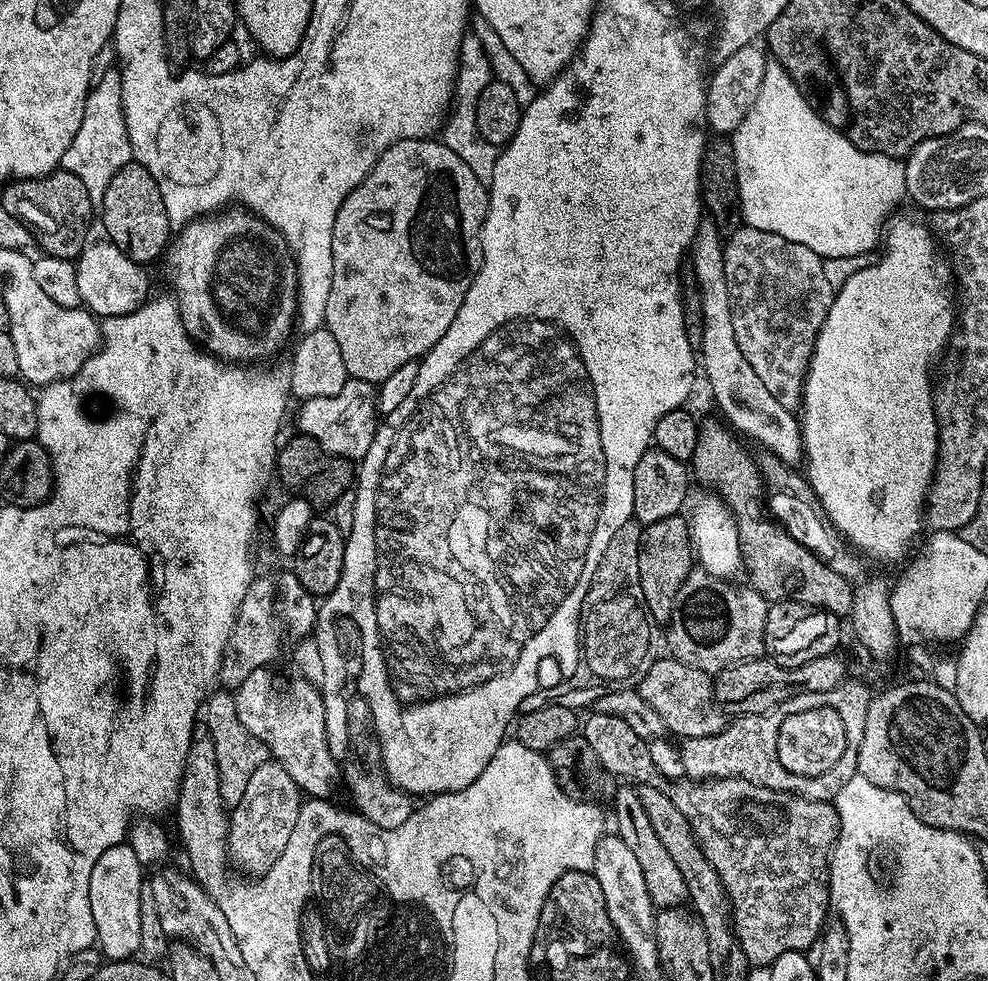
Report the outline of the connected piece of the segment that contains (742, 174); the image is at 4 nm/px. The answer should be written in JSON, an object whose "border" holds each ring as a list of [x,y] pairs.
{"border":[[[777,60],[768,62],[758,102],[730,141],[737,158],[743,223],[810,246],[824,260],[875,253],[886,217],[897,211],[896,203],[908,191],[905,161],[849,148],[813,116],[809,100],[801,97],[797,82]]]}

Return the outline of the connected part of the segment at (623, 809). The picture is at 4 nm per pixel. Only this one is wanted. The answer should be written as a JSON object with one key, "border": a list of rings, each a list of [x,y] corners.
{"border":[[[631,783],[624,784],[616,792],[612,800],[612,812],[616,815],[615,835],[626,842],[627,848],[634,853],[642,870],[642,878],[646,878],[646,888],[650,890],[650,898],[657,909],[675,908],[688,900],[686,882],[682,882],[682,873],[677,864],[670,858],[670,854],[662,847],[658,833],[654,830],[650,818],[642,807],[642,798],[638,798],[636,788]]]}

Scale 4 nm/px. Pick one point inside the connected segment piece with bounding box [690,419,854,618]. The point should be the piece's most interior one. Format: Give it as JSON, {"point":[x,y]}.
{"point":[779,568]}

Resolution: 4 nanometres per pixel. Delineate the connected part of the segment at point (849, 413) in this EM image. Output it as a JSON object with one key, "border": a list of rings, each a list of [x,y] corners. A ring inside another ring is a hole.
{"border":[[[896,214],[891,217],[890,223],[886,228],[886,235],[883,237],[882,244],[884,248],[879,253],[879,256],[876,259],[873,259],[872,264],[870,266],[866,266],[862,270],[858,270],[858,274],[852,274],[850,278],[846,280],[846,282],[838,289],[835,289],[834,295],[832,297],[832,305],[830,306],[830,314],[826,316],[826,322],[822,324],[822,330],[818,334],[818,338],[816,339],[816,345],[814,346],[814,350],[812,351],[812,357],[810,358],[810,362],[808,363],[808,373],[806,374],[806,378],[804,379],[804,399],[798,409],[798,419],[800,422],[800,430],[801,430],[801,440],[804,443],[804,454],[803,454],[803,467],[808,467],[808,484],[812,487],[812,492],[814,495],[820,499],[818,501],[819,507],[822,509],[823,515],[826,517],[827,522],[833,529],[836,529],[837,532],[844,538],[845,541],[853,549],[859,550],[865,557],[873,556],[876,560],[900,560],[904,555],[907,554],[908,551],[912,548],[912,543],[915,542],[916,539],[920,536],[920,531],[925,531],[926,528],[926,505],[928,503],[928,493],[929,489],[932,486],[932,478],[935,474],[936,470],[936,455],[939,454],[939,442],[938,442],[938,422],[936,421],[936,397],[934,395],[934,380],[932,384],[932,367],[935,366],[936,363],[941,360],[945,355],[944,347],[949,347],[950,341],[954,336],[954,329],[958,324],[958,300],[954,295],[954,268],[950,263],[949,257],[945,255],[942,251],[941,245],[938,243],[937,237],[934,235],[933,229],[929,227],[927,223],[924,224],[920,220],[915,220],[912,216],[900,216],[901,214]],[[904,460],[908,460],[908,472],[903,472],[904,468]]]}

